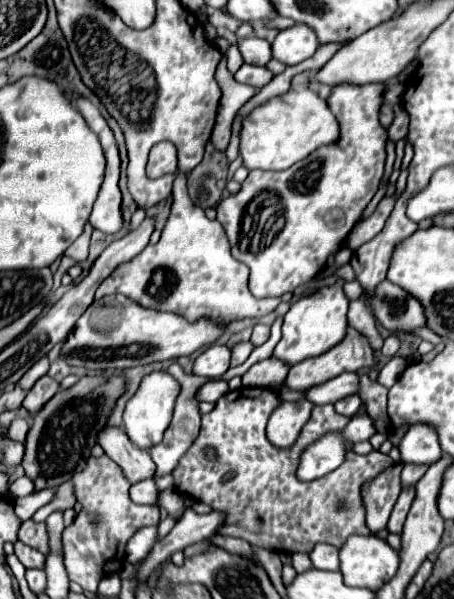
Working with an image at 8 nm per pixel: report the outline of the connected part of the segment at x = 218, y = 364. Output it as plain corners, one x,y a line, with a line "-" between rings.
209,346
193,360
193,374
203,378
221,378
229,370
231,352
227,346

